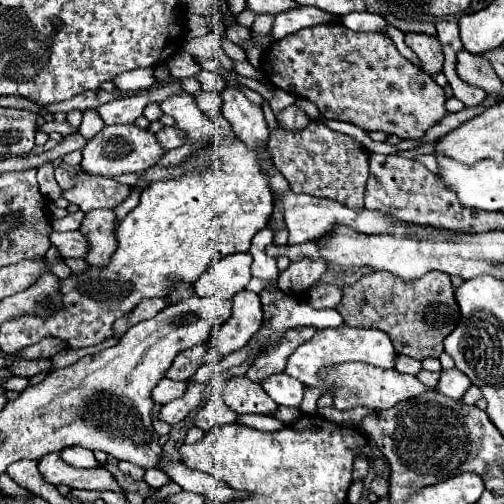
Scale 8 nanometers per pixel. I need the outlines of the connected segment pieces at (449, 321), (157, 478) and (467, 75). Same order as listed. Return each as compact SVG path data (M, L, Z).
M373 271L361 277L355 285L343 289L343 299L341 305L337 305L337 311L343 315L347 325L385 331L399 355L423 361L443 353L443 339L459 323L461 313L453 293L451 277L441 271L429 271L411 281L403 281L389 271Z
M147 469L147 471L145 471L143 481L145 481L149 487L159 489L159 487L163 487L163 485L167 485L167 483L169 483L169 477L167 477L161 469Z
M465 49L459 51L457 53L457 75L465 83L479 87L485 93L495 93L495 95L501 93L503 81L499 79L499 75L493 71L491 63L483 55L473 55Z

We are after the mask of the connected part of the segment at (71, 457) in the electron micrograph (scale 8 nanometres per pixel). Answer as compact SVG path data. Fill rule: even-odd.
M79 445L63 449L59 455L61 455L61 459L65 463L69 463L73 467L97 467L99 465L95 455L93 455L93 451L85 449L85 447L79 447Z

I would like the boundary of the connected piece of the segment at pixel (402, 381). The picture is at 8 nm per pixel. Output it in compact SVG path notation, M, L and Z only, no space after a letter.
M365 363L341 365L341 369L329 369L329 373L325 373L325 375L329 377L329 381L333 381L339 387L335 403L333 403L337 409L366 406L376 410L385 410L397 405L399 401L413 399L413 397L419 397L421 393L429 391L429 387L423 385L415 375L403 375L395 369L383 371L373 365L365 365Z

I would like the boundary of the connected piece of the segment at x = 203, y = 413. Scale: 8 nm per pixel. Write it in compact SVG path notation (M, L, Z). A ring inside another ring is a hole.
M211 393L207 405L203 409L199 409L199 413L195 417L195 425L201 427L203 431L209 431L209 429L215 429L217 425L231 423L233 419L235 419L235 415L223 403L223 397L219 393Z

